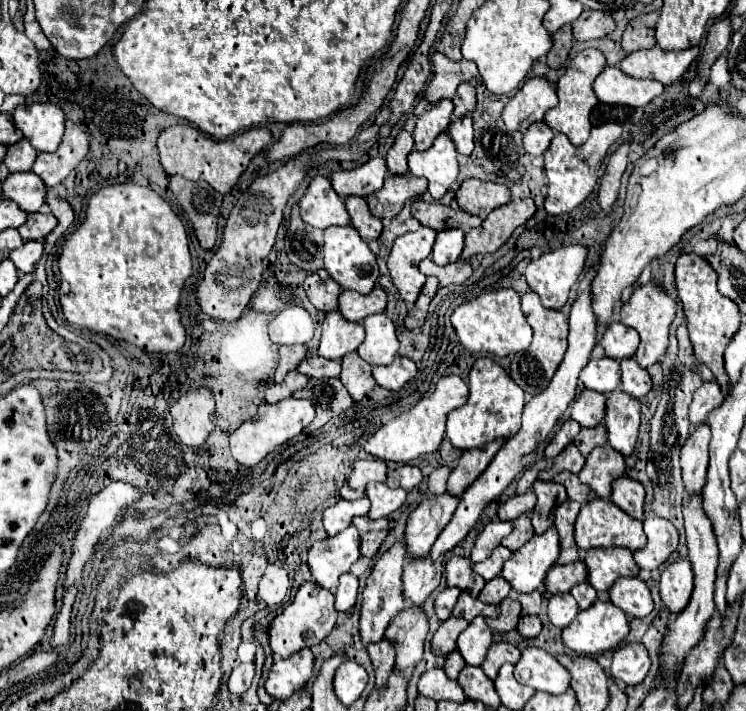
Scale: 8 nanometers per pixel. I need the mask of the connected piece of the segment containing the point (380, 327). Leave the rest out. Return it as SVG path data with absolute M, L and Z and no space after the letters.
M372 314L364 318L366 340L360 344L358 354L372 366L390 364L398 354L398 338L392 320L386 314Z

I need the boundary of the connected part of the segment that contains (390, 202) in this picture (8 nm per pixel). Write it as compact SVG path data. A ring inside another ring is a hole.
M400 174L400 176L386 176L384 186L372 194L366 196L366 202L370 206L370 212L376 218L394 218L406 200L420 198L426 192L428 184L424 178L412 176L412 174Z

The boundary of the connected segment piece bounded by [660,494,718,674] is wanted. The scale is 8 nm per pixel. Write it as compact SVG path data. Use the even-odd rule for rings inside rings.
M700 494L688 496L682 502L682 514L684 514L684 528L686 528L686 542L688 542L688 558L690 558L692 570L694 570L694 590L692 590L690 602L678 614L676 622L670 626L670 632L662 640L664 654L662 654L660 674L672 674L672 670L680 672L680 668L684 666L684 656L698 644L698 640L704 634L706 622L712 618L712 612L716 608L714 582L716 582L716 568L718 568L718 544L716 544L716 534L712 530L712 522L704 512L702 496Z

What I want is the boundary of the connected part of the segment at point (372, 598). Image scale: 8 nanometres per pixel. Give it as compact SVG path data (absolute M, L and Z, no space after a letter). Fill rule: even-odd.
M404 540L392 544L374 564L368 580L366 580L366 588L362 592L362 608L360 608L360 634L364 644L368 646L370 642L380 642L388 622L406 606L404 602L404 590L402 590L402 568L404 562L408 558L408 550Z

